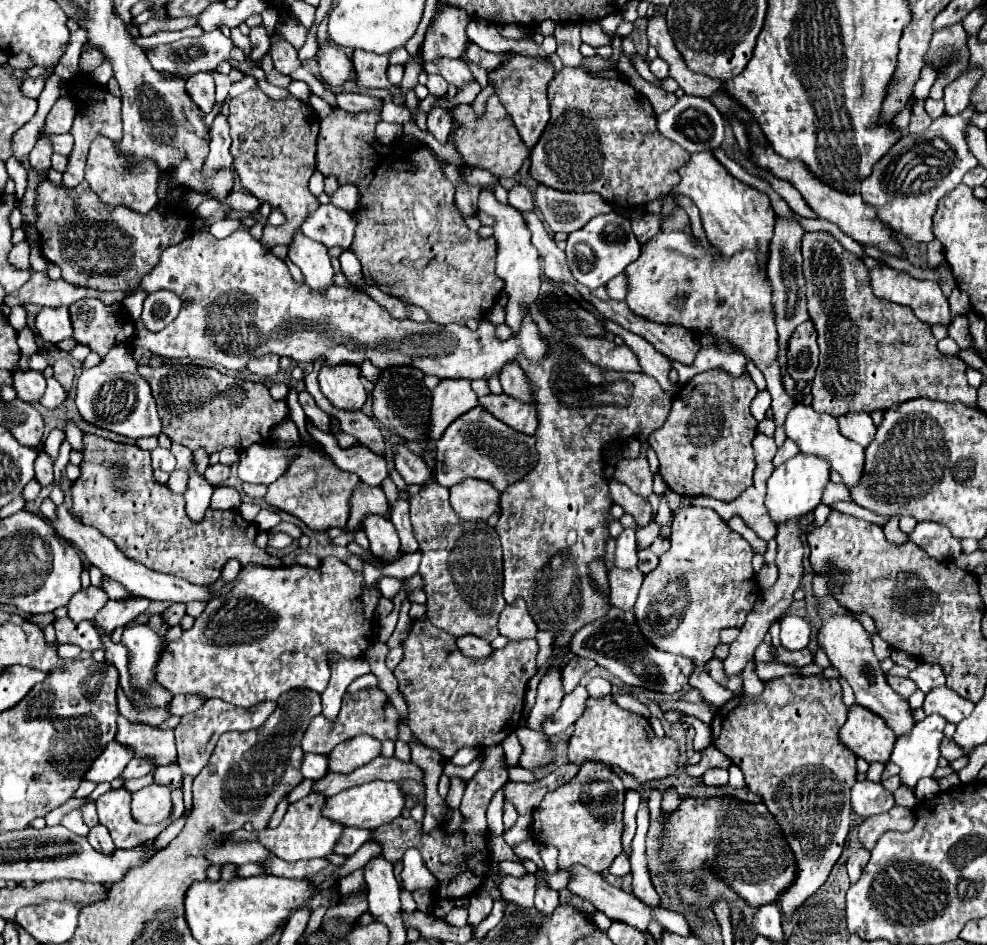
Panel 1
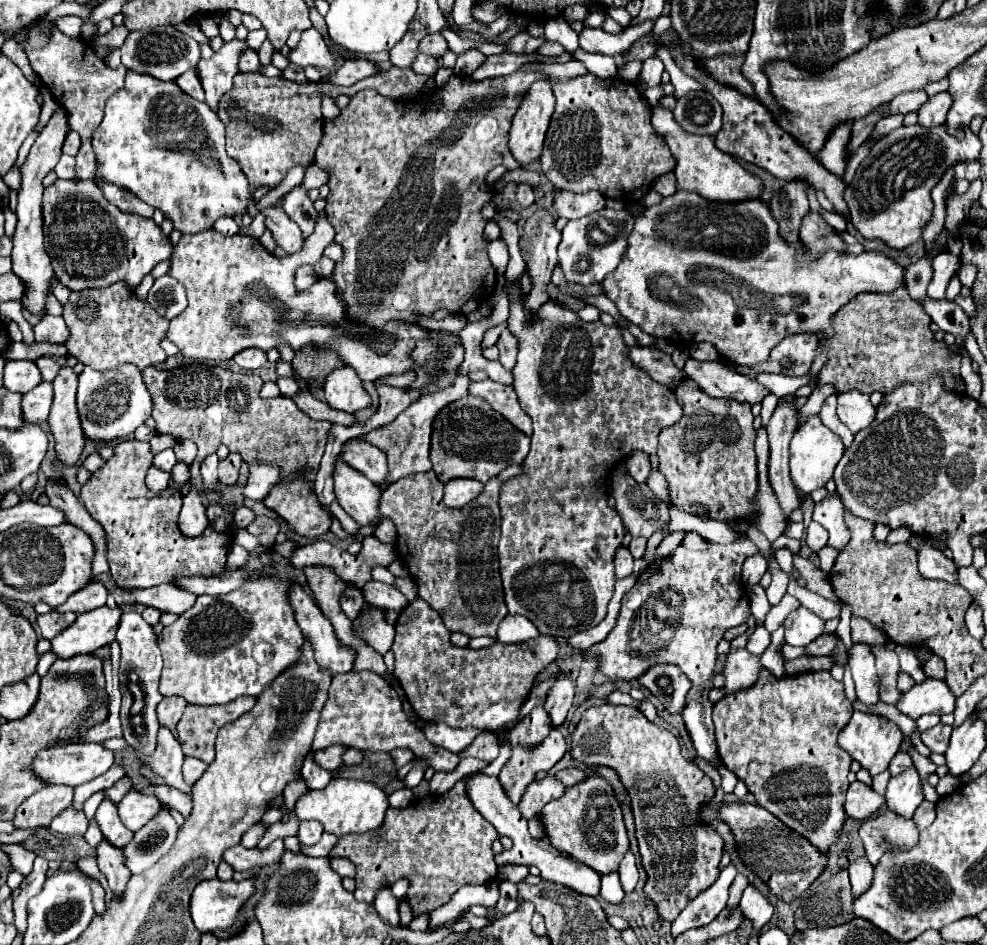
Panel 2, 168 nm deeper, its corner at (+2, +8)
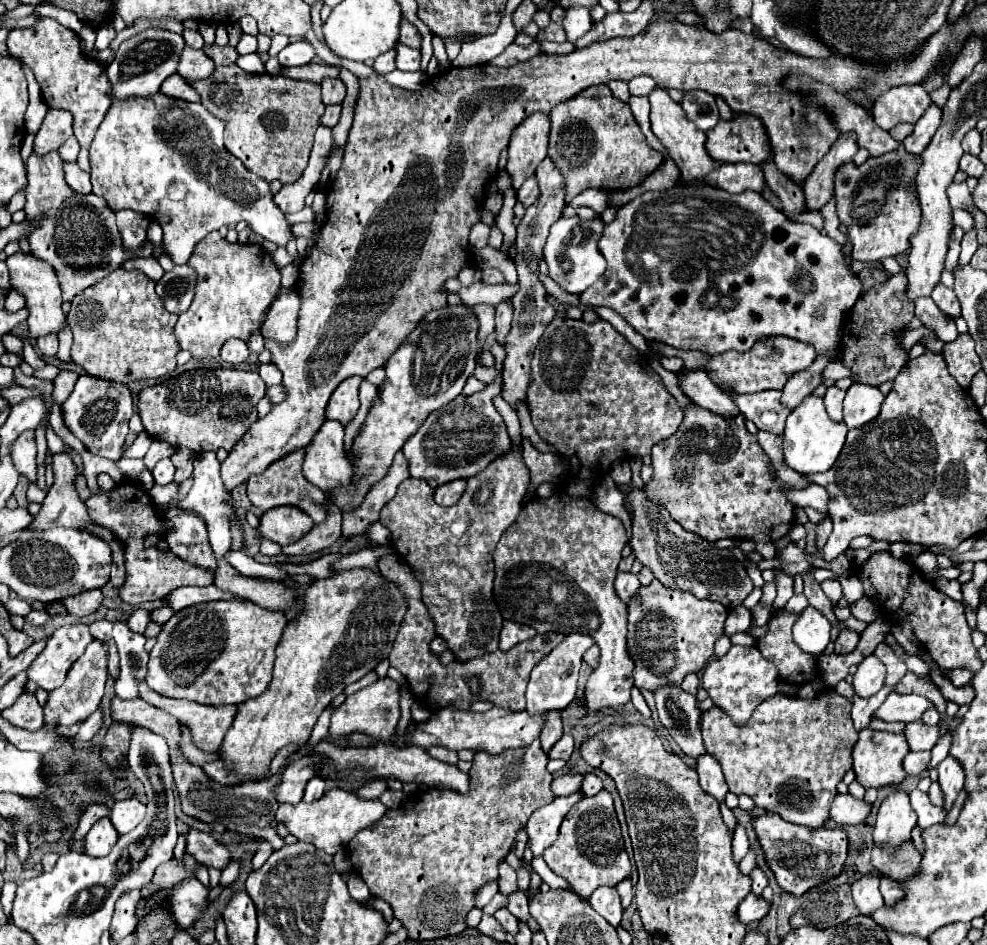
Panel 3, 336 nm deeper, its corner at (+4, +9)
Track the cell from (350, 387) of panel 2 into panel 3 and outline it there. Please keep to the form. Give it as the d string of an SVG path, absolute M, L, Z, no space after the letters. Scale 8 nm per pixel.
M351 377L351 379L345 379L331 395L331 401L327 405L327 411L325 411L325 419L335 419L339 421L343 427L357 415L357 409L359 409L359 383L363 379L361 377Z

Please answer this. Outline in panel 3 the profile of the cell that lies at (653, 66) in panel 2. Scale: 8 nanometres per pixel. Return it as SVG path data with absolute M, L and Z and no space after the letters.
M647 75L635 77L629 81L629 93L631 95L649 95L655 89L655 81L647 79Z

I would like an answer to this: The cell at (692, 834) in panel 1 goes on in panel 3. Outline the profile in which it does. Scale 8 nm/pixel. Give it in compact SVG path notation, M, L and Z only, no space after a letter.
M763 815L753 819L753 827L757 831L759 843L765 851L767 863L775 873L775 879L779 887L787 893L793 895L803 895L811 887L827 883L829 879L837 877L843 871L845 859L847 859L847 849L849 849L849 839L847 831L843 827L801 827L789 821L783 821L779 815Z

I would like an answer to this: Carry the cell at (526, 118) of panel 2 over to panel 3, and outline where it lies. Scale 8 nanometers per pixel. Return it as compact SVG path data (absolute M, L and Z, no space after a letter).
M531 115L531 119L525 119L525 123L513 131L505 171L511 175L515 191L523 185L525 179L535 175L537 165L547 157L547 131L547 115Z

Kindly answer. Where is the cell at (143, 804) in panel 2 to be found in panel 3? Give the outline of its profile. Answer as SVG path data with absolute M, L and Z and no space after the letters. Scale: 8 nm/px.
M137 799L117 801L111 809L111 815L109 815L109 819L119 835L135 829L143 821L143 817L145 817L145 805Z

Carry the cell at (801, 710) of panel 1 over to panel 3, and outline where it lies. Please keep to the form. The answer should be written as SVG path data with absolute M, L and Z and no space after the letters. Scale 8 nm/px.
M831 689L827 695L819 695L813 701L799 697L775 695L763 701L747 725L735 727L719 707L711 707L701 721L703 741L709 755L721 763L729 791L735 795L749 795L757 807L769 813L777 813L781 819L807 827L823 827L829 819L829 805L837 795L837 783L851 769L851 751L857 743L857 731L851 721L851 701L837 695Z

